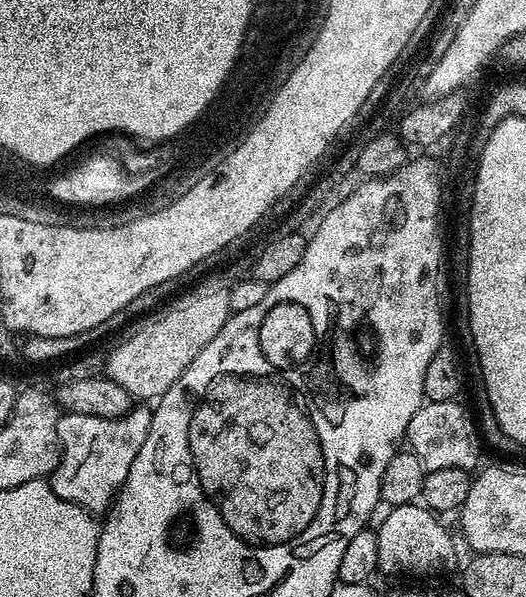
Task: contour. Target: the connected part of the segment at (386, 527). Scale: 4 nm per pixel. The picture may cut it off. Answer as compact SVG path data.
M422 504L392 508L377 527L379 568L385 573L417 573L425 575L445 568L455 557L455 543L439 523L434 512Z

